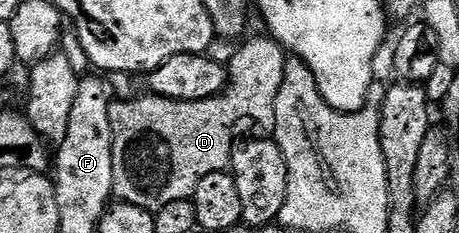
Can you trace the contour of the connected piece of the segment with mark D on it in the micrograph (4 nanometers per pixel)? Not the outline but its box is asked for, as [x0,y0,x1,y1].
[110,37,288,213]

